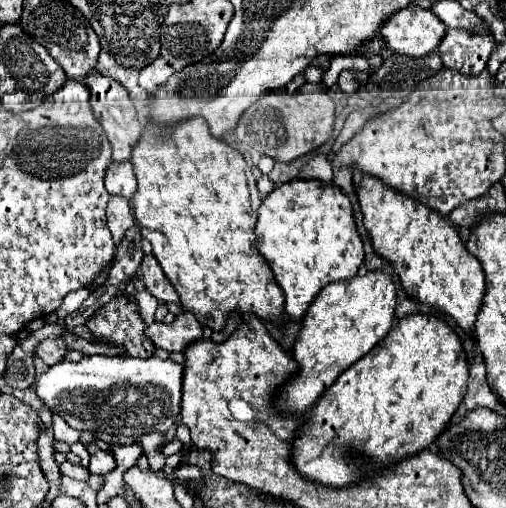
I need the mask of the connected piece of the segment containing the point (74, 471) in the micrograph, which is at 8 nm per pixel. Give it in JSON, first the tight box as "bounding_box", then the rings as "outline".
{"bounding_box":[60,462,89,482],"outline":[[[65,462],[65,464],[60,466],[60,473],[63,476],[68,476],[71,478],[76,478],[76,480],[86,482],[89,478],[89,470],[81,465],[72,464],[70,462]]]}

